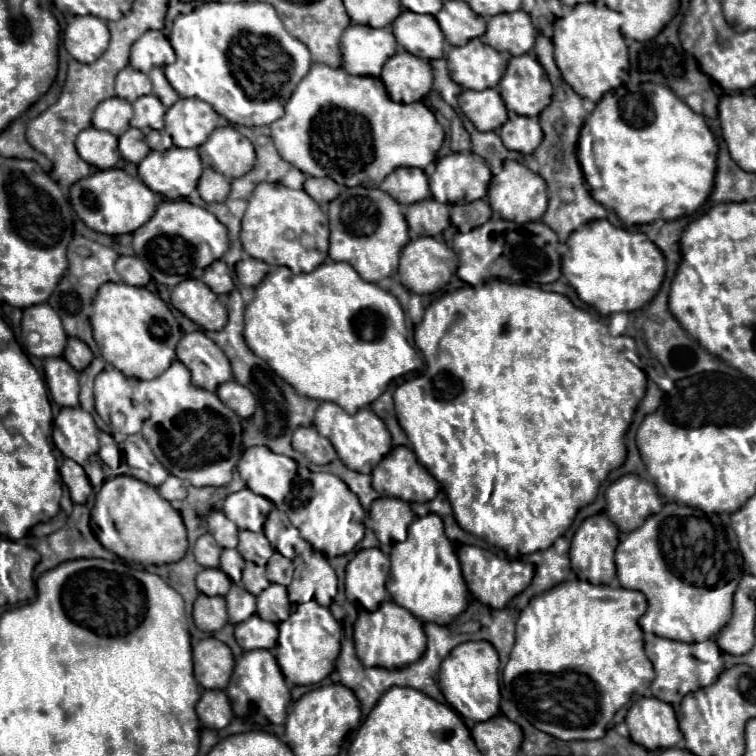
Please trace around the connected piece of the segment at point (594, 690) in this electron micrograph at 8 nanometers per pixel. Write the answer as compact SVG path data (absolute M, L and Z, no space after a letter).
M585 580L563 582L535 598L521 610L515 626L515 646L503 668L503 684L513 692L519 712L541 732L559 740L597 740L603 738L617 710L633 698L643 696L655 672L643 650L643 630L637 620L645 614L643 592L611 586L593 586Z

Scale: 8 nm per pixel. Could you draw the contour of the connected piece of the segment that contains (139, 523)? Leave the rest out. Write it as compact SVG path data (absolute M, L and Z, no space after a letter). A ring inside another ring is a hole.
M115 476L107 480L96 495L90 518L99 542L128 564L162 565L177 562L185 556L187 532L181 514L159 496L157 488L137 478ZM117 530L121 538L117 536Z

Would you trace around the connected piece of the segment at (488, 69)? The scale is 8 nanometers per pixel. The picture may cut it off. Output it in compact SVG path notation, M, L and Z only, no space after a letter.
M471 40L465 46L457 46L447 56L451 78L471 90L495 88L505 72L505 60L495 48L489 48L481 40Z

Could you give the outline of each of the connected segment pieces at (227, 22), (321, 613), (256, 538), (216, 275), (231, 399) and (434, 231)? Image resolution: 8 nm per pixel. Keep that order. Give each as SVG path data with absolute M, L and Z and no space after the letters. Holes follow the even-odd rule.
M203 2L193 12L177 16L169 42L177 60L165 66L165 76L177 94L181 98L205 100L217 114L237 126L267 126L281 118L293 88L311 68L307 46L285 30L275 8L265 2ZM239 40L257 44L261 66L265 66L265 70L257 72L257 96L253 98L247 96L245 88L233 76L229 62L229 48Z
M315 600L299 604L289 620L279 624L279 640L275 646L275 658L286 681L292 685L311 686L327 678L339 656L342 635L342 625L328 607L317 604Z
M241 530L237 550L245 560L251 560L251 562L261 564L261 566L265 566L267 560L273 556L273 548L263 532L257 534L251 530Z
M217 260L209 268L205 268L203 282L209 284L209 288L213 288L213 292L217 294L229 294L231 290L235 290L235 282L223 260Z
M235 380L221 384L221 388L217 388L217 396L221 396L221 402L229 404L239 418L249 418L255 412L255 398L251 390Z
M433 198L407 206L405 218L407 218L409 228L419 236L439 236L451 224L449 206L439 204Z

